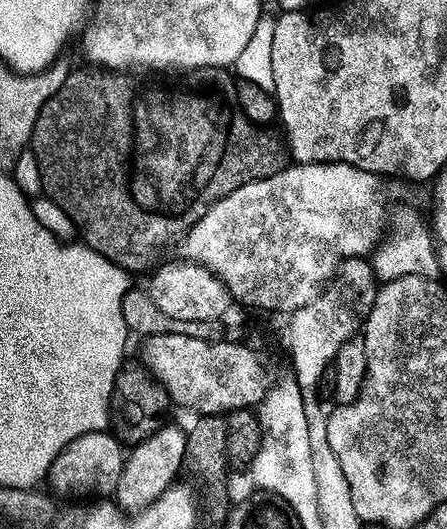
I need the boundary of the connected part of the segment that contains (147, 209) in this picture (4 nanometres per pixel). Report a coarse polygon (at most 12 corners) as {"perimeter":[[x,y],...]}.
{"perimeter":[[68,70],[29,150],[134,273],[289,163],[232,72]]}

